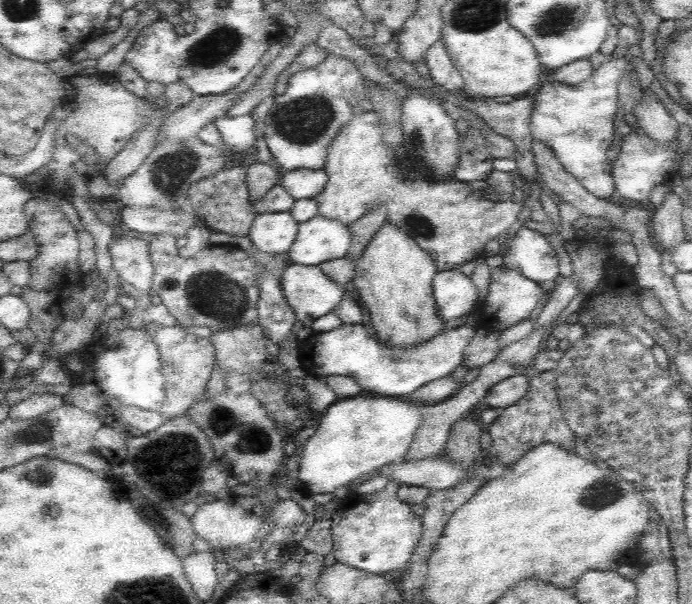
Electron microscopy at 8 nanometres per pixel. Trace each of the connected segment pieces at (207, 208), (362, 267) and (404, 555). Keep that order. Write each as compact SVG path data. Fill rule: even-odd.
M243 166L224 167L190 185L188 195L192 209L201 223L211 231L226 232L232 236L248 235L250 226L256 218L256 211L245 181L246 173L247 168Z
M386 220L365 246L354 268L354 286L370 312L378 340L388 346L406 348L426 342L443 330L445 322L438 315L432 290L432 278L438 270L430 254L408 232Z
M389 480L378 492L360 494L350 492L337 506L332 520L333 549L331 553L342 565L377 575L402 572L410 562L417 542L422 535L423 525L416 515L415 507L402 502L396 496L398 483Z

